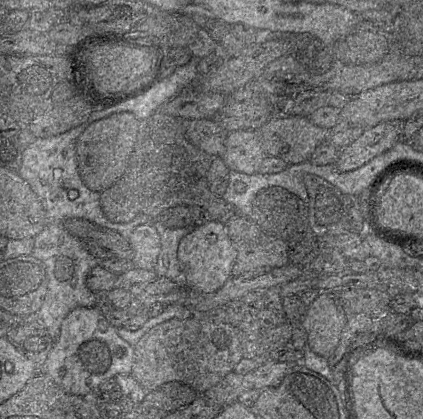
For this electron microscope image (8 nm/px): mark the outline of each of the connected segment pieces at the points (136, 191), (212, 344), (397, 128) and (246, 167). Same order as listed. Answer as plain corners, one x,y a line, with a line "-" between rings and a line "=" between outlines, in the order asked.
156,112
142,121
124,175
100,193
102,210
111,222
127,223
140,215
160,218
167,210
177,206
202,206
211,213
213,220
226,224
237,213
232,204
210,190
208,172
213,159
212,155
186,138
184,120
=
195,314
186,319
171,319
152,328
134,346
134,353
130,375
146,391
176,381
203,395
244,358
243,334
238,326
216,322
209,315
=
386,121
365,129
358,139
342,150
336,167
343,172
352,171
390,150
402,139
403,122
=
237,130
228,133
225,140
225,153
221,158
230,170
247,175
260,174
260,167
265,157
273,156
266,156
259,130

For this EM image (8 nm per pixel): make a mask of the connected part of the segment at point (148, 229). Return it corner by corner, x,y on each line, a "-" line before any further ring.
154,224
138,225
129,236
134,250
134,268
155,270
161,251
161,238

